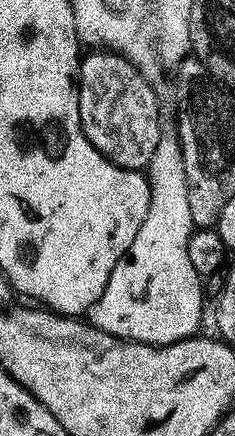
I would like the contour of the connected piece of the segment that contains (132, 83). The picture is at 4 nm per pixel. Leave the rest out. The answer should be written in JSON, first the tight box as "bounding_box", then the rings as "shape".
{"bounding_box":[80,50,166,172],"shape":[[[92,50],[80,61],[80,113],[86,138],[114,166],[144,172],[150,166],[158,142],[166,135],[160,117],[160,100],[153,81],[143,76],[124,56]]]}

